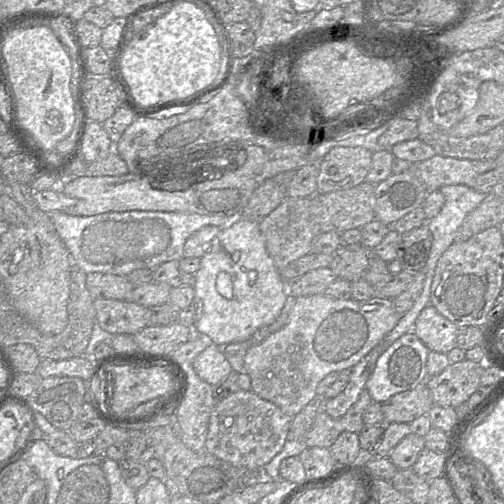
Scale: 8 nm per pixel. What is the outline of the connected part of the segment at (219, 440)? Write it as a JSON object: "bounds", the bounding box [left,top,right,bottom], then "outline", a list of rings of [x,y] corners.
{"bounds":[206,390,294,470],"outline":[[[252,390],[239,391],[218,400],[209,422],[206,450],[236,467],[261,470],[284,447],[294,416],[285,414],[274,403]]]}

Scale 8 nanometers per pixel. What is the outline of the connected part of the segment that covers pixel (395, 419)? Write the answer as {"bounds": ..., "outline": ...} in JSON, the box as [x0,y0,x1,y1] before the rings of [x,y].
{"bounds":[381,383,434,424],"outline":[[[420,383],[413,389],[397,393],[381,404],[385,424],[410,424],[420,416],[428,414],[434,406],[432,394],[426,383]]]}

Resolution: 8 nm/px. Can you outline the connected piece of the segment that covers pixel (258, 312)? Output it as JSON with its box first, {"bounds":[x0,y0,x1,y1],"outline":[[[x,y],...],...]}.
{"bounds":[192,216,288,347],"outline":[[[241,216],[232,220],[221,228],[210,249],[200,260],[200,267],[195,273],[195,319],[192,326],[197,335],[207,335],[214,344],[224,347],[230,343],[249,340],[258,329],[272,324],[280,316],[288,289],[266,249],[258,220]]]}

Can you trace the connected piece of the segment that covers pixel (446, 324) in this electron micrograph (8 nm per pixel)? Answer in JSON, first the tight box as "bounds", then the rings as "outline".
{"bounds":[413,304,458,354],"outline":[[[431,304],[420,312],[413,332],[429,351],[447,354],[456,347],[458,327],[441,315]]]}

